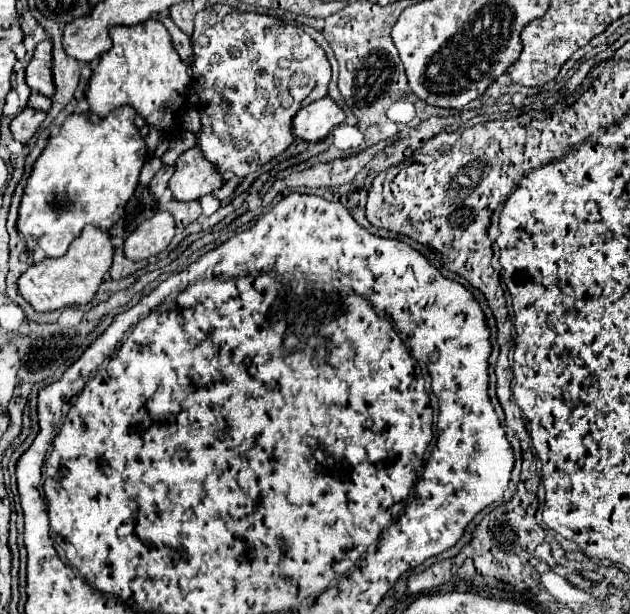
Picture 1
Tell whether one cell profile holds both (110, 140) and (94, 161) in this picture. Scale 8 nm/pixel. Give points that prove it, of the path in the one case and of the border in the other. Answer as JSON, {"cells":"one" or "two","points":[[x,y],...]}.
{"cells":"one","points":[[96,148]]}

